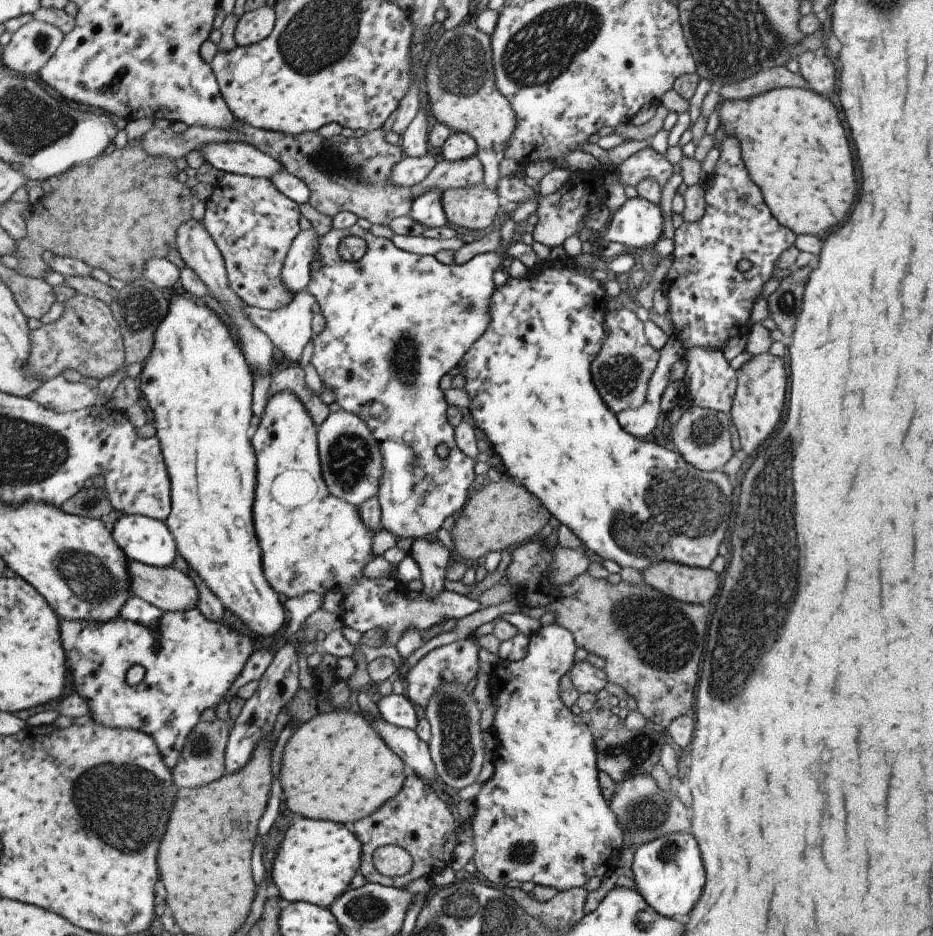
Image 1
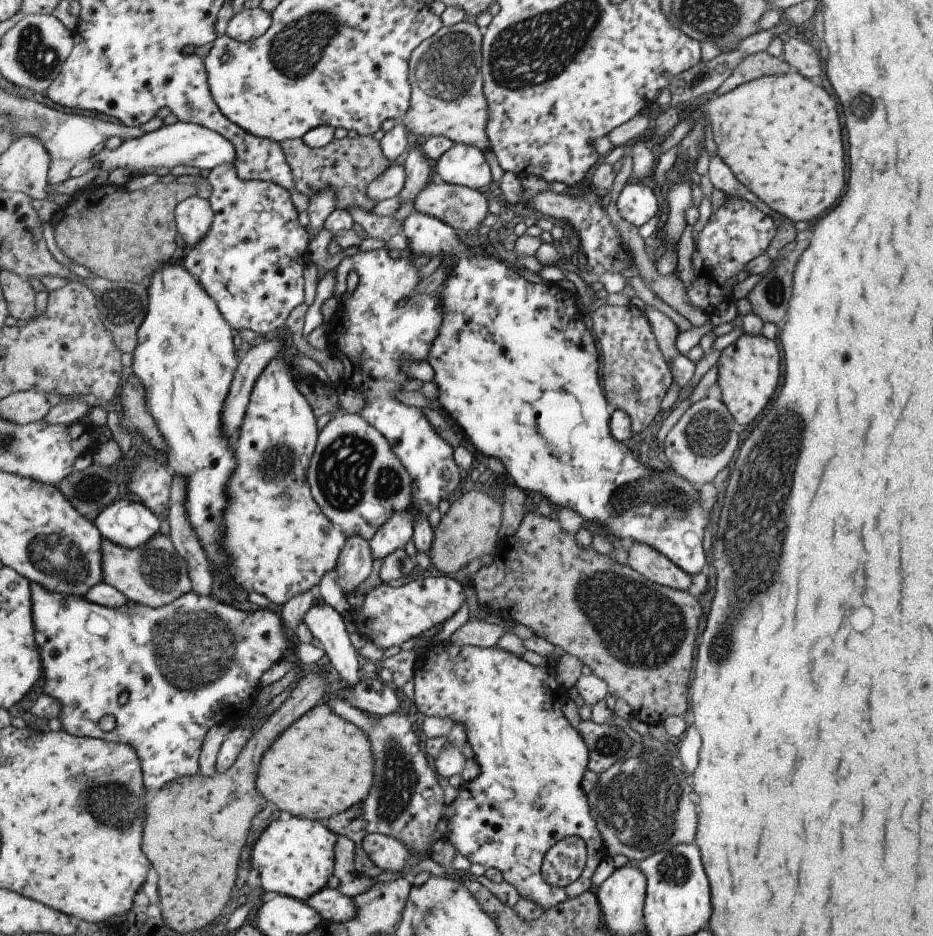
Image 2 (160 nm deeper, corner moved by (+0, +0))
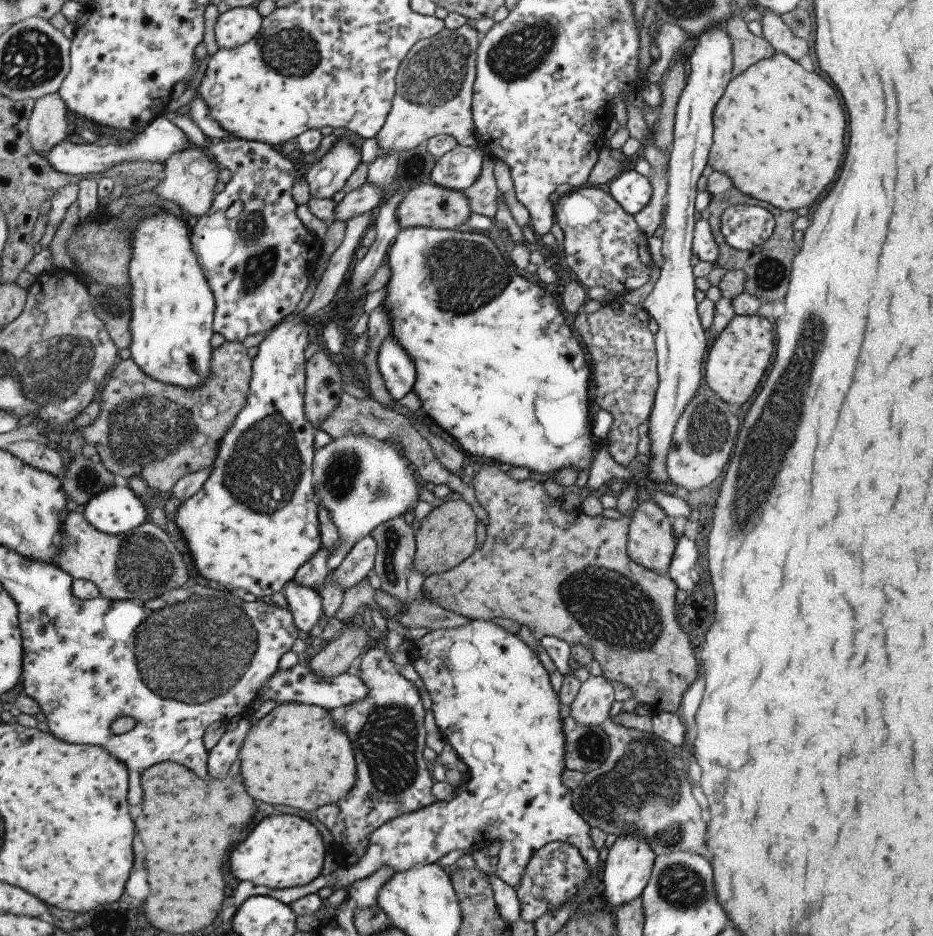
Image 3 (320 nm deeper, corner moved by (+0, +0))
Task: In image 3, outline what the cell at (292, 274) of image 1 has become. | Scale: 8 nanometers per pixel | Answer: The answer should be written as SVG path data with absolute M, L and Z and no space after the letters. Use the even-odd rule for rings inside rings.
M347 135L337 138L331 148L309 168L304 178L311 198L332 198L342 190L346 180L357 168L360 152Z

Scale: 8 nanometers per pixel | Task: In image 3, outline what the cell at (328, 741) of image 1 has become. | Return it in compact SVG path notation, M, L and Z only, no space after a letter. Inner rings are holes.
M296 703L276 705L271 712L257 720L247 730L238 750L239 774L245 792L254 800L271 805L283 805L303 812L314 813L317 808L335 804L347 796L355 786L355 758L347 732L343 732L331 718L331 712L323 708Z

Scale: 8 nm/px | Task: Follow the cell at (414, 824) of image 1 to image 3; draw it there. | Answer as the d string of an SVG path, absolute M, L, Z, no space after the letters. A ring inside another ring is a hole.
M370 643L368 649L365 648L365 650L365 654L361 654L360 666L357 667L361 672L361 682L367 688L367 696L363 700L357 700L355 704L339 706L330 711L333 722L343 732L347 732L347 737L351 742L355 768L357 768L355 786L339 802L321 806L313 813L313 816L333 836L333 847L343 852L341 854L343 860L341 862L337 860L337 864L341 864L343 869L347 869L347 866L352 868L357 864L357 857L360 858L367 849L367 838L374 829L393 818L413 813L437 802L435 796L431 794L431 786L435 782L431 776L431 767L422 756L425 747L424 710L416 686L399 674L397 670L399 666L387 656L383 644Z

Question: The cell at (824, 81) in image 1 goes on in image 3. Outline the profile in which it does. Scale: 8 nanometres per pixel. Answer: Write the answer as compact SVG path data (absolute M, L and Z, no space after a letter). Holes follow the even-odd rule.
M758 7L761 14L761 30L762 38L767 40L775 53L785 54L787 58L791 58L793 62L798 62L801 57L807 54L807 44L804 40L796 38L791 34L789 28L783 24L781 15Z

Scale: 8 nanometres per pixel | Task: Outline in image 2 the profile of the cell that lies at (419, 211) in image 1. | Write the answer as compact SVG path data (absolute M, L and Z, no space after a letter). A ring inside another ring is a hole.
M413 210L405 220L402 221L401 233L407 240L407 250L411 252L411 256L419 254L419 256L427 256L427 258L437 258L441 256L441 264L449 268L449 274L443 278L441 286L437 292L443 298L443 322L439 326L439 334L435 336L435 342L431 342L431 350L427 354L427 362L433 368L433 382L437 386L437 406L440 410L443 408L447 412L447 416L451 416L455 420L455 424L461 428L461 432L467 436L467 440L473 444L473 448L477 450L478 454L485 454L491 456L501 462L505 468L506 476L509 476L514 482L514 486L524 491L530 491L532 494L539 492L542 496L547 498L548 502L553 502L557 506L569 506L575 512L579 512L579 516L584 521L593 522L598 527L609 534L610 538L617 537L619 540L624 538L631 539L631 542L641 542L647 544L663 554L675 566L685 570L687 574L693 575L702 571L705 568L705 559L708 554L704 552L702 546L702 538L704 531L709 530L709 519L705 519L701 514L702 504L699 502L697 486L689 484L687 480L679 478L675 474L675 470L657 471L653 472L648 464L641 464L637 456L633 456L631 450L623 446L621 442L613 440L609 436L609 416L611 416L611 408L609 408L604 394L601 390L600 380L598 377L600 366L598 364L598 346L595 338L588 330L582 320L584 312L581 312L575 304L575 293L569 292L561 288L555 282L531 284L524 280L517 273L513 272L511 268L507 269L499 259L493 256L486 256L481 249L467 248L453 233L453 228L447 224L443 224L441 220L421 214L417 210ZM441 404L441 406L439 406ZM651 504L655 508L655 512L647 512L645 506ZM687 506L695 506L695 510L687 510ZM661 510L661 512L659 512ZM665 510L665 512L663 512ZM659 516L665 516L665 522L659 522Z

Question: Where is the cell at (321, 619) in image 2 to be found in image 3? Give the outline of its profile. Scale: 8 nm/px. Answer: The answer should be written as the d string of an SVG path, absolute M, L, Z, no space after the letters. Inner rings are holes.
M293 579L285 582L285 588L281 592L291 612L292 623L301 636L306 638L308 630L315 624L327 624L327 622L319 622L321 620L321 594L315 593L311 588L303 588L295 584Z

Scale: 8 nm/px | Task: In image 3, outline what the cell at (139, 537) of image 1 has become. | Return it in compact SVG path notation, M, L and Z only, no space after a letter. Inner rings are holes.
M109 486L83 506L85 521L105 534L125 534L149 519L148 506L127 486Z

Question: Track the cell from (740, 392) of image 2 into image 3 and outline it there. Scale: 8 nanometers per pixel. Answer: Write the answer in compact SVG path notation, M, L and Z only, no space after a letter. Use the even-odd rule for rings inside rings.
M733 316L729 326L723 328L713 340L709 340L707 358L702 366L704 390L714 394L723 402L731 404L734 410L755 396L757 385L771 362L771 352L775 344L773 327L765 318L753 316Z

